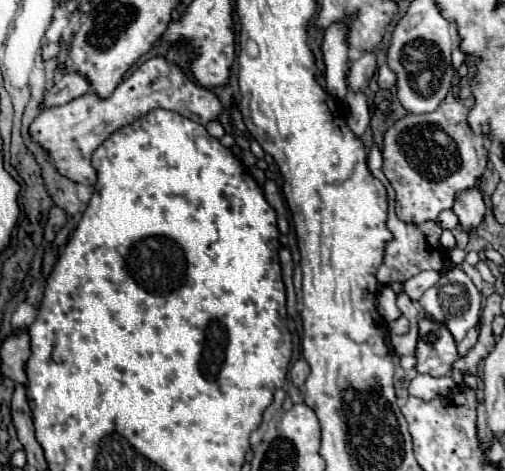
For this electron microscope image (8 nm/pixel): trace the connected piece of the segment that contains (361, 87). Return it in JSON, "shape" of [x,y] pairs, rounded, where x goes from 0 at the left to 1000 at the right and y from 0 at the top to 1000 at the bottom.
{"shape":[[[721,110],[689,153],[689,187],[697,195],[725,195],[729,174],[745,153],[745,119],[737,110]]]}

